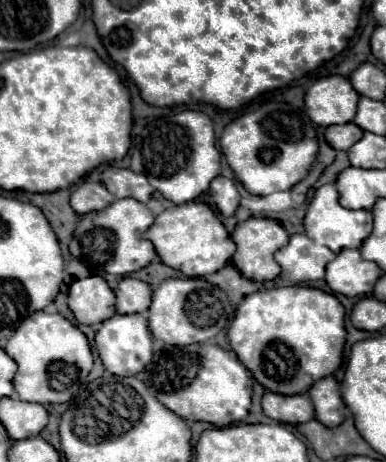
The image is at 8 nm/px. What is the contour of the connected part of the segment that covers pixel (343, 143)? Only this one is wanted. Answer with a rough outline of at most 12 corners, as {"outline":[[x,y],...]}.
{"outline":[[355,123],[331,125],[325,131],[327,143],[347,151],[361,139]]}

